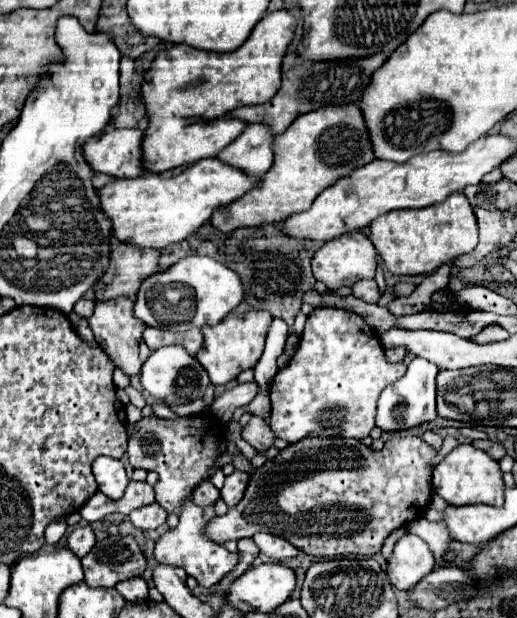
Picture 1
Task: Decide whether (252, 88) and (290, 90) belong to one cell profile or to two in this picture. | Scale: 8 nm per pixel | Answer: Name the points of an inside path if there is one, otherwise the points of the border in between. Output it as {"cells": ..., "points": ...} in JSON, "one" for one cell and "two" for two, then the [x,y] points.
{"cells":"two","points":[[247,125],[241,120],[233,119],[230,116],[230,112],[244,106],[265,104],[268,100],[271,100],[281,86],[282,62]]}

